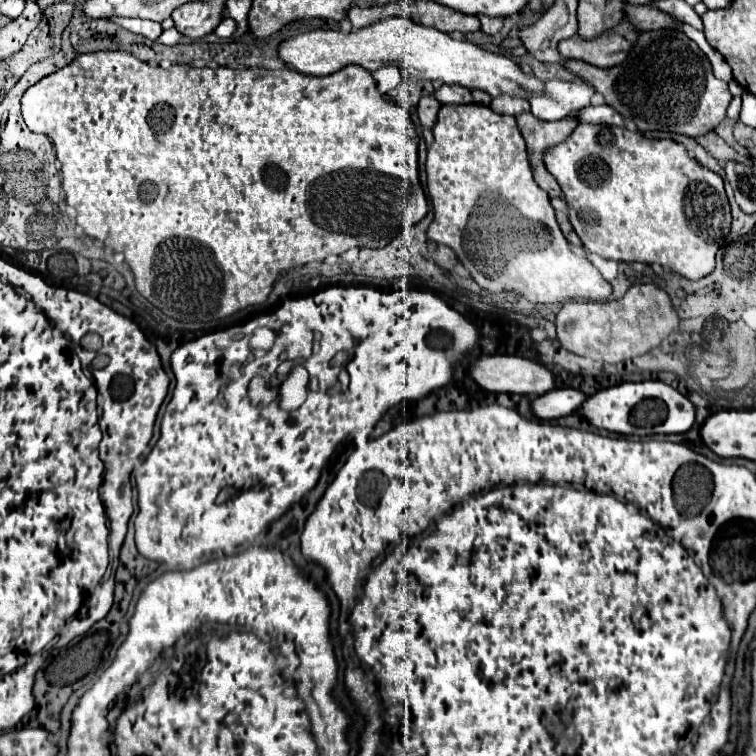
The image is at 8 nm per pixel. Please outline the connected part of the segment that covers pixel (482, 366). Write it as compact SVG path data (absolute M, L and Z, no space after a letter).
M479 356L471 370L471 378L485 390L489 392L509 392L509 394L531 394L531 396L541 396L547 394L555 388L555 378L553 374L539 362L521 358L521 356Z

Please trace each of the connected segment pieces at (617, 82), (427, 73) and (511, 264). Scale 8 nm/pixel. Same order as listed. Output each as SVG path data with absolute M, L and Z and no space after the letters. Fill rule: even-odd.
M677 28L639 32L625 62L609 70L579 60L569 60L567 70L587 80L599 94L603 94L609 106L631 120L641 132L665 130L697 138L715 130L725 120L727 106L733 98L727 82L713 76L707 56Z
M391 16L373 22L365 28L351 30L347 34L339 30L323 30L323 28L309 30L281 42L277 54L293 70L311 76L333 74L347 64L359 64L369 72L393 64L415 78L443 80L445 84L479 88L489 92L491 96L507 92L521 98L531 98L535 92L539 92L539 88L543 88L543 82L537 80L535 76L523 74L521 66L513 58L483 50L467 40L453 40L445 32L417 24L403 16Z
M483 104L441 106L437 122L433 126L433 136L435 140L433 146L427 150L425 168L435 220L431 222L427 234L433 242L453 248L459 262L469 270L469 274L481 288L489 292L509 290L541 304L561 304L571 298L603 302L609 298L611 284L595 270L595 266L587 258L571 250L569 242L559 230L555 210L549 204L549 196L533 180L525 140L513 116L497 114ZM527 244L535 246L535 250L519 252L519 248L527 248Z

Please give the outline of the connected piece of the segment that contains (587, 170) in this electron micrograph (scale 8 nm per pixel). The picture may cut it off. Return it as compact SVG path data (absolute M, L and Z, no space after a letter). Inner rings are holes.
M579 124L565 142L543 152L543 164L557 178L569 204L573 230L587 250L609 260L661 264L689 280L699 280L715 270L715 254L731 226L729 202L721 176L689 158L683 144L645 138L627 128Z

